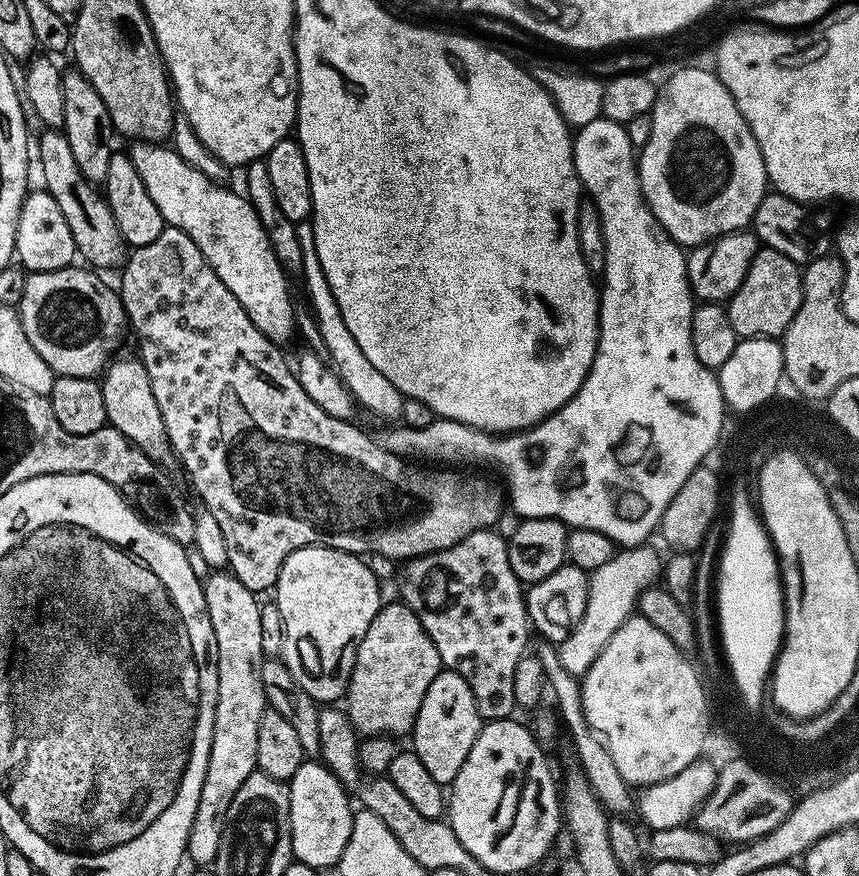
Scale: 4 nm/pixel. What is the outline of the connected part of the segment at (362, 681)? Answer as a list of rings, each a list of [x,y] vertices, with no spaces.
[[[385,603],[374,622],[370,622],[370,630],[366,630],[358,646],[348,683],[346,711],[357,733],[364,738],[400,738],[403,732],[404,735],[411,733],[422,698],[426,698],[430,682],[434,682],[436,675],[442,671],[438,650],[434,642],[430,642],[422,622],[418,622],[416,615],[405,604],[395,603]]]

